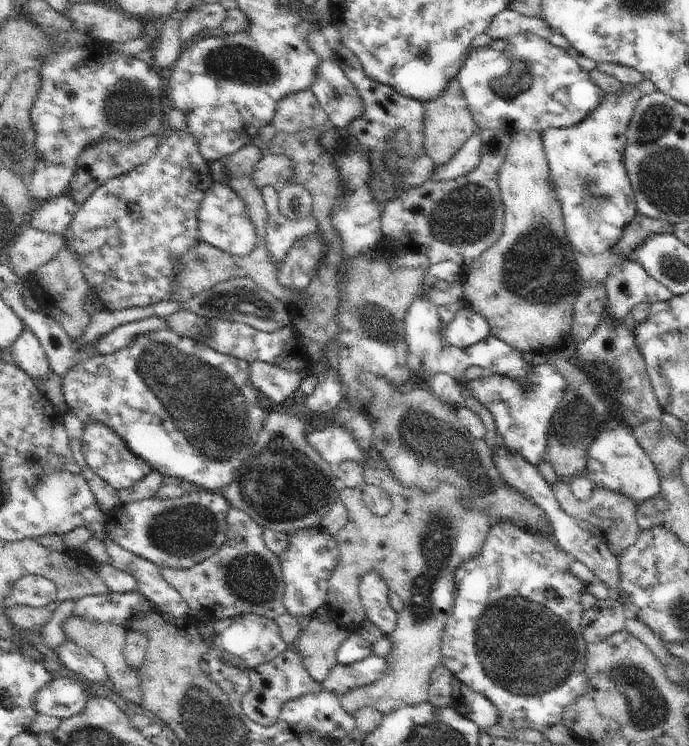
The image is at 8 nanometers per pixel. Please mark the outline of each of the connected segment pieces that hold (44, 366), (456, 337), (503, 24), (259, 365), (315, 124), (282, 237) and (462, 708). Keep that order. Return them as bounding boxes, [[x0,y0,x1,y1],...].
[[10,326,53,380],[443,305,490,349],[484,8,554,40],[248,360,308,407],[272,90,329,133],[260,186,319,264],[452,680,498,729]]

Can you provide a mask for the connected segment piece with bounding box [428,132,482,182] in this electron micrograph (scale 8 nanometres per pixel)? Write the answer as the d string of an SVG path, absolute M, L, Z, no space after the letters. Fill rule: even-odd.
M479 132L474 133L448 164L438 164L428 180L432 182L448 182L458 177L470 174L480 164L481 144Z

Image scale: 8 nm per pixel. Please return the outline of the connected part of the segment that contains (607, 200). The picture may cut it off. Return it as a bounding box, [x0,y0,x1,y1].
[541,84,642,256]

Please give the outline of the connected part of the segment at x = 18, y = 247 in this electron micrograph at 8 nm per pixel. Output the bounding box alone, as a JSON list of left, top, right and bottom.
[4,225,64,281]

